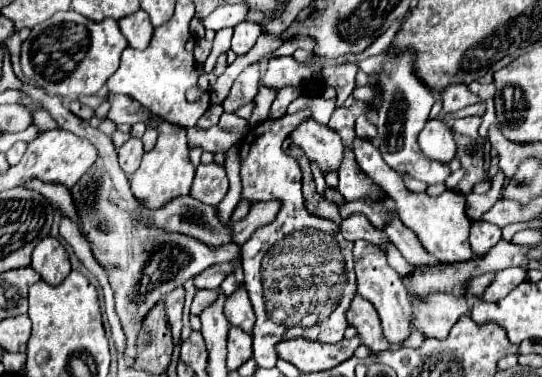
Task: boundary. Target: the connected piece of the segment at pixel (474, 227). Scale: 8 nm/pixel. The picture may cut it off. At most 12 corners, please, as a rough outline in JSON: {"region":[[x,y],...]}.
{"region":[[475,220],[471,224],[471,250],[487,254],[501,240],[501,228]]}

